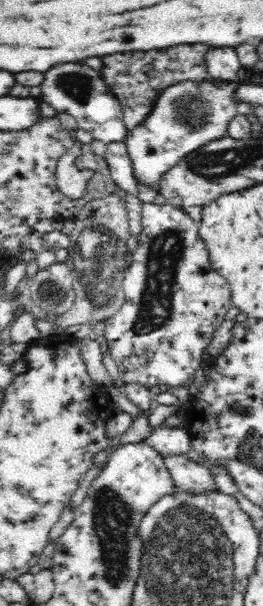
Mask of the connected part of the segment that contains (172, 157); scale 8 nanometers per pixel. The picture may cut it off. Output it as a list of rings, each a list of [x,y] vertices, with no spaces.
[[[179,83],[161,93],[152,113],[141,125],[129,131],[126,149],[130,156],[137,183],[159,193],[163,175],[177,166],[187,155],[219,137],[227,136],[227,123],[237,115],[234,92],[238,83]]]

